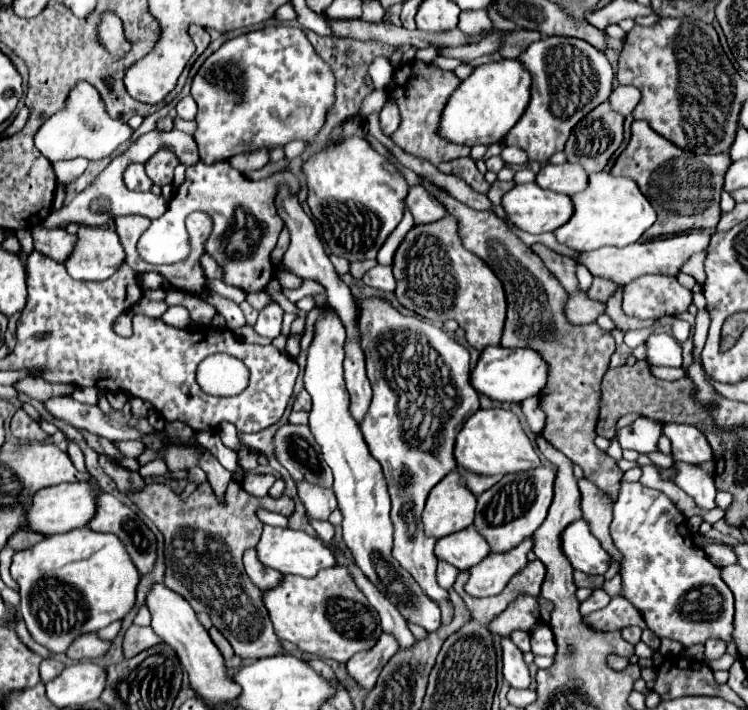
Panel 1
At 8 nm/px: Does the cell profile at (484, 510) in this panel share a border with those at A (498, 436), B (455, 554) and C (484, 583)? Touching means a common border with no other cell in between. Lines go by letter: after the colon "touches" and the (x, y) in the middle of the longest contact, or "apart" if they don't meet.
A: touches (521, 471)
B: touches (483, 538)
C: touches (513, 548)

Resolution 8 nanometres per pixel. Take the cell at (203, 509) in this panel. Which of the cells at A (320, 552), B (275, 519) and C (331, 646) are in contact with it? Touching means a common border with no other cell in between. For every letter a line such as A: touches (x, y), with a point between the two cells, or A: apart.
A: touches (260, 536)
B: touches (275, 511)
C: touches (270, 618)

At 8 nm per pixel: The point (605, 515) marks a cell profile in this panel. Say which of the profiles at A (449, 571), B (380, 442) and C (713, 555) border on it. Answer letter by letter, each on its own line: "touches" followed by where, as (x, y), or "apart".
A: apart
B: apart
C: apart

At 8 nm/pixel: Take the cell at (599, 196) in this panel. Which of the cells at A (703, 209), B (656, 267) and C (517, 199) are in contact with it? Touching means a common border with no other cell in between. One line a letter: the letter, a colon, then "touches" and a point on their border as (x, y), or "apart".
A: touches (643, 195)
B: touches (610, 246)
C: touches (569, 218)

